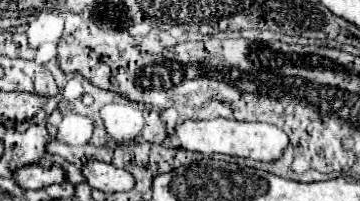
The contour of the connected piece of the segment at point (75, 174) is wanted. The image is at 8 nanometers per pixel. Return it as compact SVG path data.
M64 162L63 164L53 163L52 165L61 166L65 170L67 174L67 182L71 182L73 185L85 182L81 169L76 167L74 164Z

